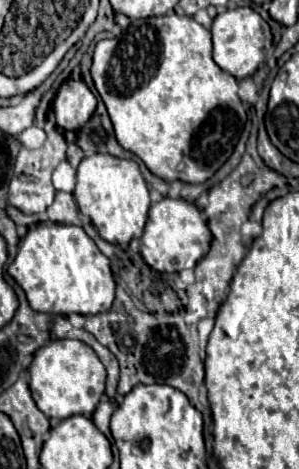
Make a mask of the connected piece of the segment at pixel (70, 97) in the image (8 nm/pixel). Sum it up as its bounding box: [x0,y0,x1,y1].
[52,79,95,131]

